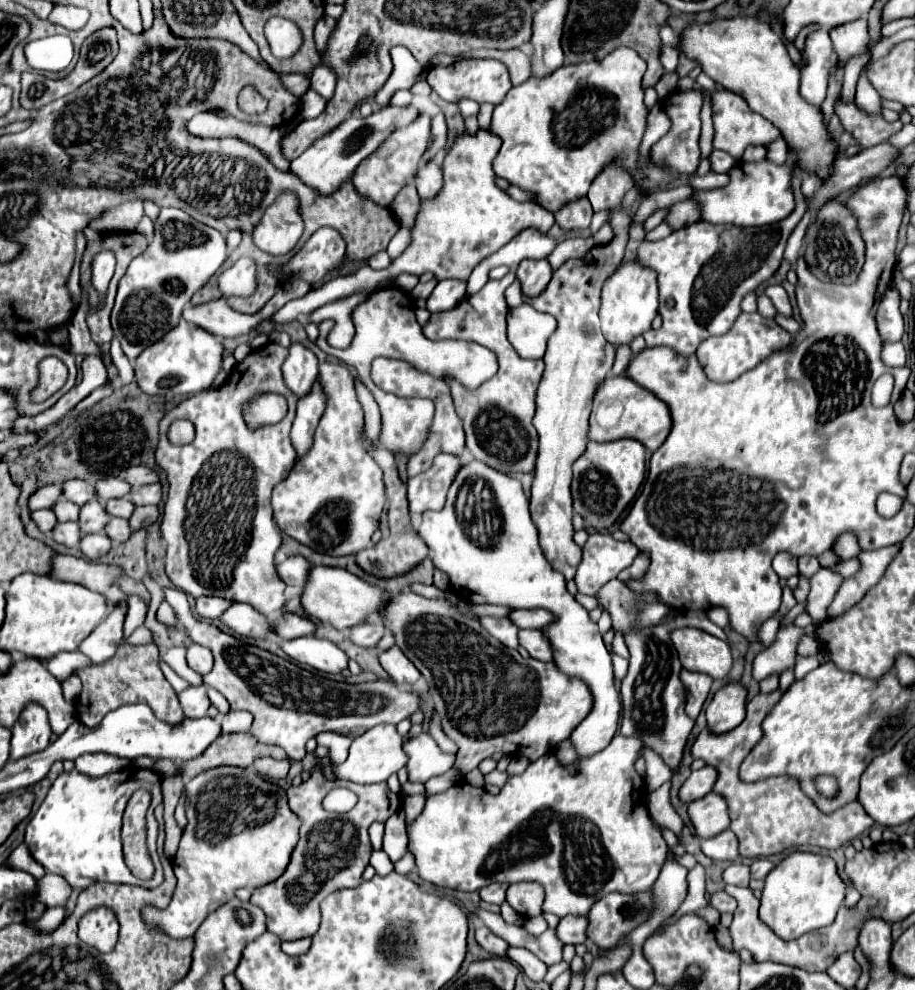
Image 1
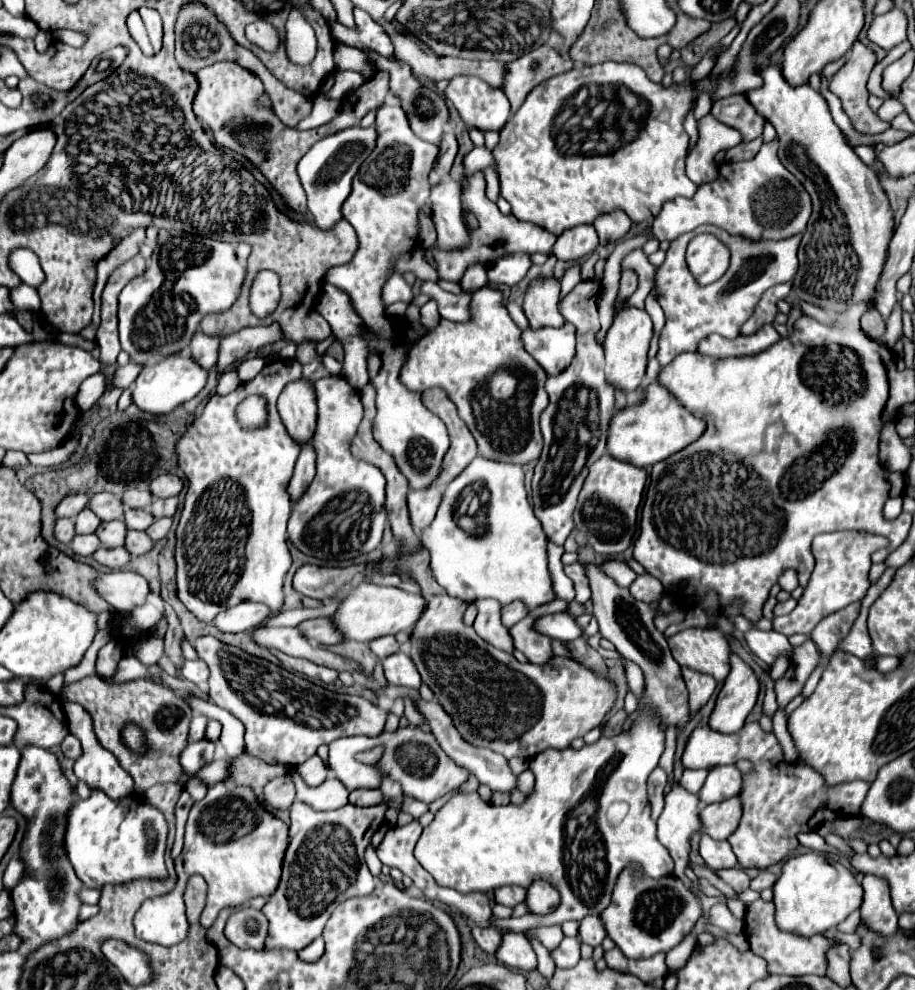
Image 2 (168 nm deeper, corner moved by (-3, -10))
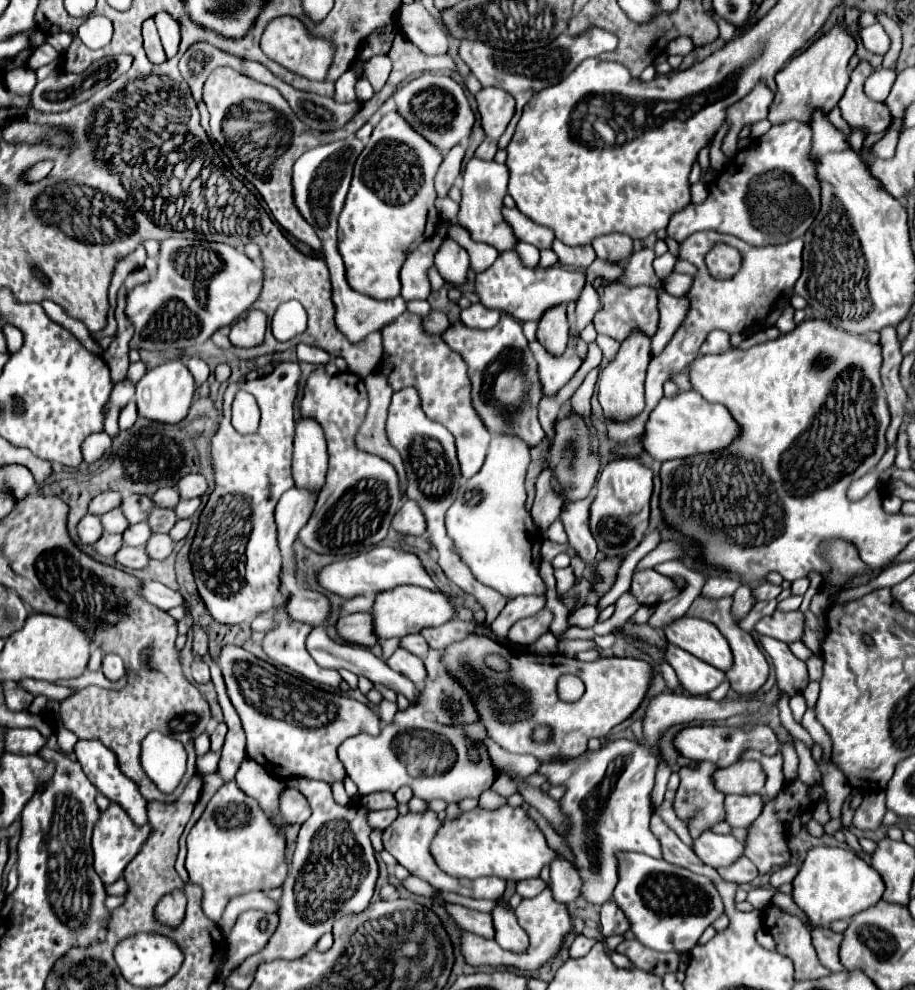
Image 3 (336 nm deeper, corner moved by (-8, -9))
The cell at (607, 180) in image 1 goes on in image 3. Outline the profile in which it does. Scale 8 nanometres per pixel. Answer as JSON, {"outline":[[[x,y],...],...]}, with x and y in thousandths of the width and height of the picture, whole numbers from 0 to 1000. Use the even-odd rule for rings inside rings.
{"outline":[[[666,236],[666,238],[650,240],[648,253],[655,263],[683,269],[690,255],[692,255],[692,242],[683,236]]]}

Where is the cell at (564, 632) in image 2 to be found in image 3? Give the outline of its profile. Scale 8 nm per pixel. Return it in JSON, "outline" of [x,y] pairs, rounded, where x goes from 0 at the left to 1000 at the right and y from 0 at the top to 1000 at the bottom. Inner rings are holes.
{"outline":[[[635,612],[628,616],[628,620],[622,622],[624,632],[633,634],[646,634],[655,624],[655,612]]]}

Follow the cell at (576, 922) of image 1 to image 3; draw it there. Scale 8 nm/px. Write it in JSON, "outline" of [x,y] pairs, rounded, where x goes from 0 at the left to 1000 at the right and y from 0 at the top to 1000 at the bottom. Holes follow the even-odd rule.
{"outline":[[[663,911],[657,917],[657,941],[659,945],[670,945],[672,937],[674,943],[683,943],[687,939],[687,931],[681,921],[674,921],[672,911]]]}

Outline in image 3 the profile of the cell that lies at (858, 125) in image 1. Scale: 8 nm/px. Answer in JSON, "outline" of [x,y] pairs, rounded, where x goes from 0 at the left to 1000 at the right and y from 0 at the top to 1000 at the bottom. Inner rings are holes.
{"outline":[[[941,63],[930,73],[930,83],[917,103],[917,111],[921,121],[930,129],[943,129],[948,135],[963,133],[974,127],[976,119],[965,103],[954,103],[943,93],[943,83],[954,73],[954,69],[948,63]]]}

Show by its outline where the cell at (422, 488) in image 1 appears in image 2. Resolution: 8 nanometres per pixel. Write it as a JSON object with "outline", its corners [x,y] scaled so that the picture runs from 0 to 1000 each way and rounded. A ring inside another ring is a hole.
{"outline":[[[466,492],[461,496],[450,494],[446,498],[446,516],[455,538],[459,538],[463,532],[472,528],[481,506],[483,506],[483,498],[477,492]]]}

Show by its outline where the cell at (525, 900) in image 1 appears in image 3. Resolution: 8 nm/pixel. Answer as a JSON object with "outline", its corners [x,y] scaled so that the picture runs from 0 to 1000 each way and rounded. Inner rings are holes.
{"outline":[[[607,867],[602,871],[602,899],[609,911],[622,913],[635,903],[635,887],[628,875],[617,867]]]}

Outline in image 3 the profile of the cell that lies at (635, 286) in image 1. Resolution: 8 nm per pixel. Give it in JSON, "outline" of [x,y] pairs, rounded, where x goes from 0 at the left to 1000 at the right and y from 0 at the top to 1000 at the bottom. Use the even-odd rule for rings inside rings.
{"outline":[[[692,335],[681,347],[674,358],[674,362],[659,374],[652,386],[652,398],[655,398],[655,408],[659,412],[661,424],[670,426],[685,426],[694,422],[703,412],[705,412],[705,402],[703,402],[703,386],[705,386],[705,374],[711,364],[709,356],[711,343],[705,337]]]}

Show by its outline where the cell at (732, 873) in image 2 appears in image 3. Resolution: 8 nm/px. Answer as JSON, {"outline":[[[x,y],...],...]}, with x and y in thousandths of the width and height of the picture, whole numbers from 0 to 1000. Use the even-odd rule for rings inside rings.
{"outline":[[[810,865],[805,871],[801,871],[799,875],[795,877],[786,877],[784,879],[786,885],[795,891],[803,891],[803,893],[819,893],[821,889],[827,887],[827,875],[816,867],[816,865]]]}

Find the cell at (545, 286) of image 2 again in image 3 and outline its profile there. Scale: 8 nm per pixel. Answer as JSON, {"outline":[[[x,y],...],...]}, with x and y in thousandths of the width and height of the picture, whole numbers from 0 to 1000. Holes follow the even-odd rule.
{"outline":[[[607,309],[593,317],[587,333],[587,343],[598,352],[600,358],[613,360],[620,352],[622,343],[622,329],[617,319],[617,309]]]}

